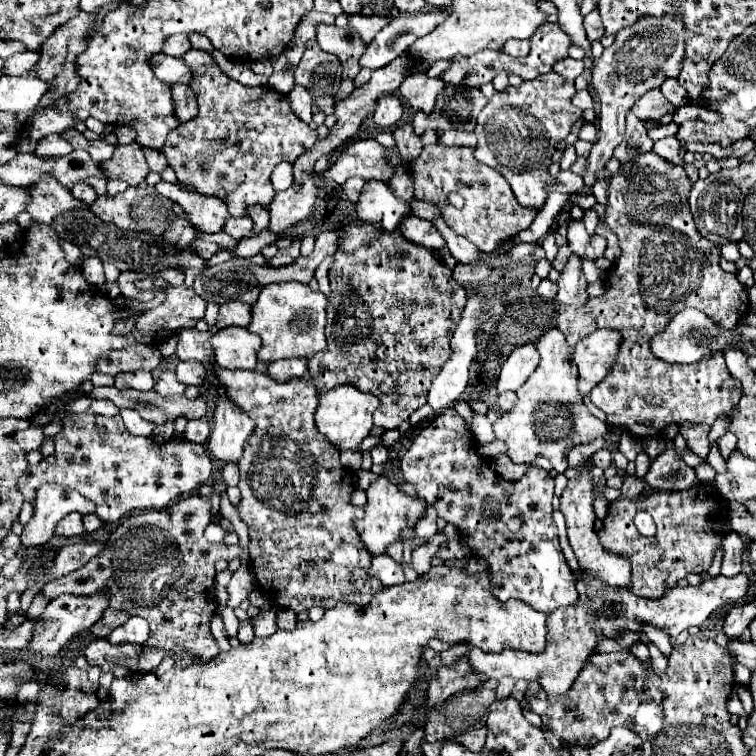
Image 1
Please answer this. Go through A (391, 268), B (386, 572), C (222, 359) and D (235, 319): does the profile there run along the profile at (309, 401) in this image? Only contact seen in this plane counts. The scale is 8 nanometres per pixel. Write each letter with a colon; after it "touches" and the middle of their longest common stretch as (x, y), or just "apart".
A: touches (314, 384)
B: touches (369, 566)
C: touches (232, 370)
D: apart

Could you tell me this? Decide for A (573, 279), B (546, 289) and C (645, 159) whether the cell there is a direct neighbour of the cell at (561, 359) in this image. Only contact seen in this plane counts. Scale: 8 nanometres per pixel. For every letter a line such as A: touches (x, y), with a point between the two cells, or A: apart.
A: apart
B: apart
C: touches (563, 336)

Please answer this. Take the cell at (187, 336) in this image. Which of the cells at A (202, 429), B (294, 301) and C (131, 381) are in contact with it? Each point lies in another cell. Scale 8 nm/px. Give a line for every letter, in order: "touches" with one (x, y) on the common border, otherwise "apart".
A: apart
B: apart
C: apart

